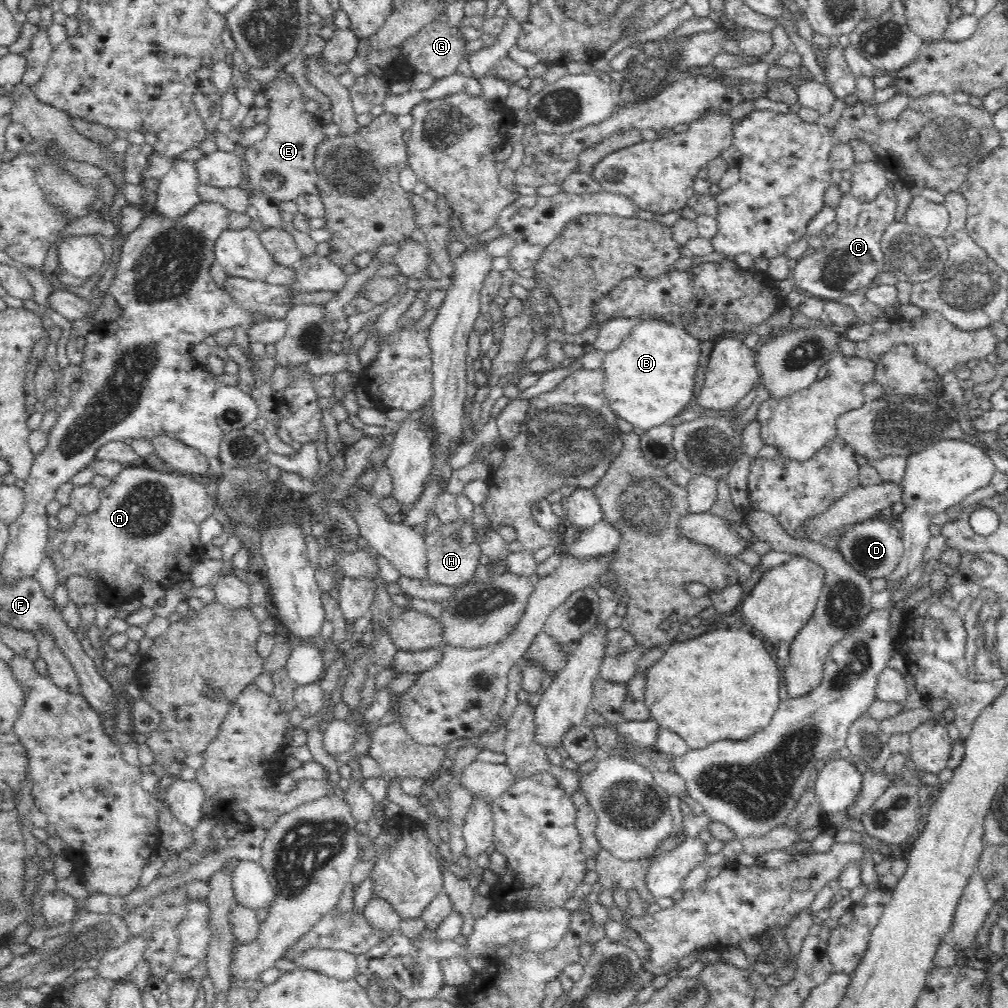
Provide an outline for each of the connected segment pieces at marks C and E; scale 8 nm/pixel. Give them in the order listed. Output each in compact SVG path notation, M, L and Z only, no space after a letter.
M889 185L872 200L860 200L851 192L842 194L836 209L836 231L828 234L829 237L823 241L822 250L815 250L806 258L797 260L794 275L791 276L794 286L802 286L810 296L828 301L836 301L853 292L863 292L870 285L879 284L876 276L878 272L885 270L880 242L884 228L888 228L888 224L896 220L894 190Z
M274 82L268 84L268 87L261 92L265 96L265 101L270 102L269 118L265 123L267 125L265 137L245 150L250 186L256 192L274 199L276 203L294 200L301 195L319 195L320 177L315 158L318 147L327 139L322 131L323 124L304 108L305 104L298 98L301 92L298 86L290 86L290 96L285 94L285 88L276 91L273 87Z

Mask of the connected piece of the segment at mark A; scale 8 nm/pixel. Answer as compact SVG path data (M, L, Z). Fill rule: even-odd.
M127 464L112 478L110 483L106 483L104 487L99 487L98 502L98 509L92 509L90 513L77 514L77 516L72 519L70 525L59 525L62 526L62 528L58 528L58 530L54 528L47 529L45 557L52 560L52 564L54 565L52 568L55 569L55 575L59 579L58 582L60 582L60 584L67 584L68 578L72 575L86 577L94 582L94 586L100 595L99 601L106 603L106 605L112 608L116 608L116 610L120 610L120 606L124 606L126 602L138 598L138 592L141 592L142 584L147 579L156 581L157 584L166 591L166 595L163 597L164 599L170 596L170 592L172 592L174 588L180 588L182 584L188 584L188 580L191 580L190 574L192 574L192 568L194 568L196 564L199 564L206 556L205 546L202 545L200 539L200 528L202 528L202 524L204 524L210 516L213 516L214 512L215 499L212 499L209 494L206 493L204 480L190 480L190 478L186 478L186 476L176 476L176 474L172 474L172 472L156 472L156 470L150 470L150 468L140 468L140 466L131 467ZM140 568L148 571L148 577L142 578L142 576L138 574Z

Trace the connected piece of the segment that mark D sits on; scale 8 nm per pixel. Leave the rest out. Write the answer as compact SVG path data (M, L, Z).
M883 517L873 518L852 525L842 531L837 550L850 567L866 579L884 578L896 569L896 564L903 556L905 547L898 524Z

